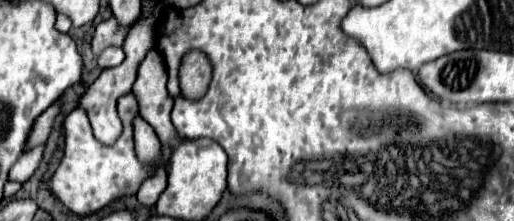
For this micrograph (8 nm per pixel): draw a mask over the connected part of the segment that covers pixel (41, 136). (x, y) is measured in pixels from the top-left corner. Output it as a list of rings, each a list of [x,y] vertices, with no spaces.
[[[56,100],[54,106],[50,106],[38,120],[36,120],[36,126],[34,126],[34,132],[30,132],[30,140],[26,144],[26,150],[34,148],[34,146],[40,146],[40,144],[46,144],[50,132],[52,132],[52,126],[54,126],[54,118],[60,114],[62,110],[62,100]]]

